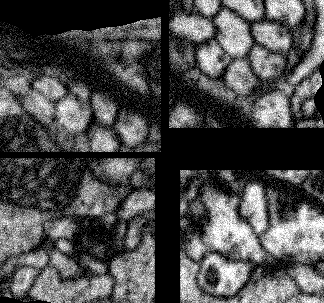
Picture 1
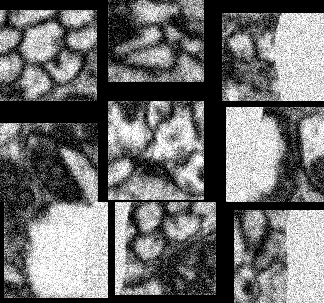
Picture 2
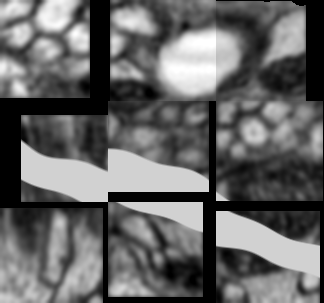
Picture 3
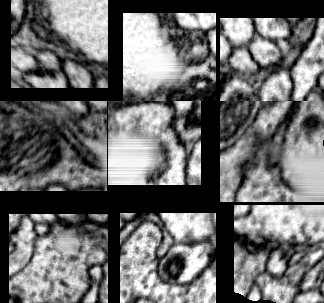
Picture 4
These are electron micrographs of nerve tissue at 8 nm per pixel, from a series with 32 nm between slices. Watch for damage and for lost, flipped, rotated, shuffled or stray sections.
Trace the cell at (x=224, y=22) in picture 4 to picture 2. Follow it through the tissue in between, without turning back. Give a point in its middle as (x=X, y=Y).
(x=40, y=43)

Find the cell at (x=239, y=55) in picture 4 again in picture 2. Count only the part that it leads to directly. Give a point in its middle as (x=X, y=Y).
(x=34, y=84)

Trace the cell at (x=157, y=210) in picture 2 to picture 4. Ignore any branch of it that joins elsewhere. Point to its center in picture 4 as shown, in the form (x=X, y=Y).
(x=80, y=77)

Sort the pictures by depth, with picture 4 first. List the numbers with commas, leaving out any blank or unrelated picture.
4, 3, 1, 2

